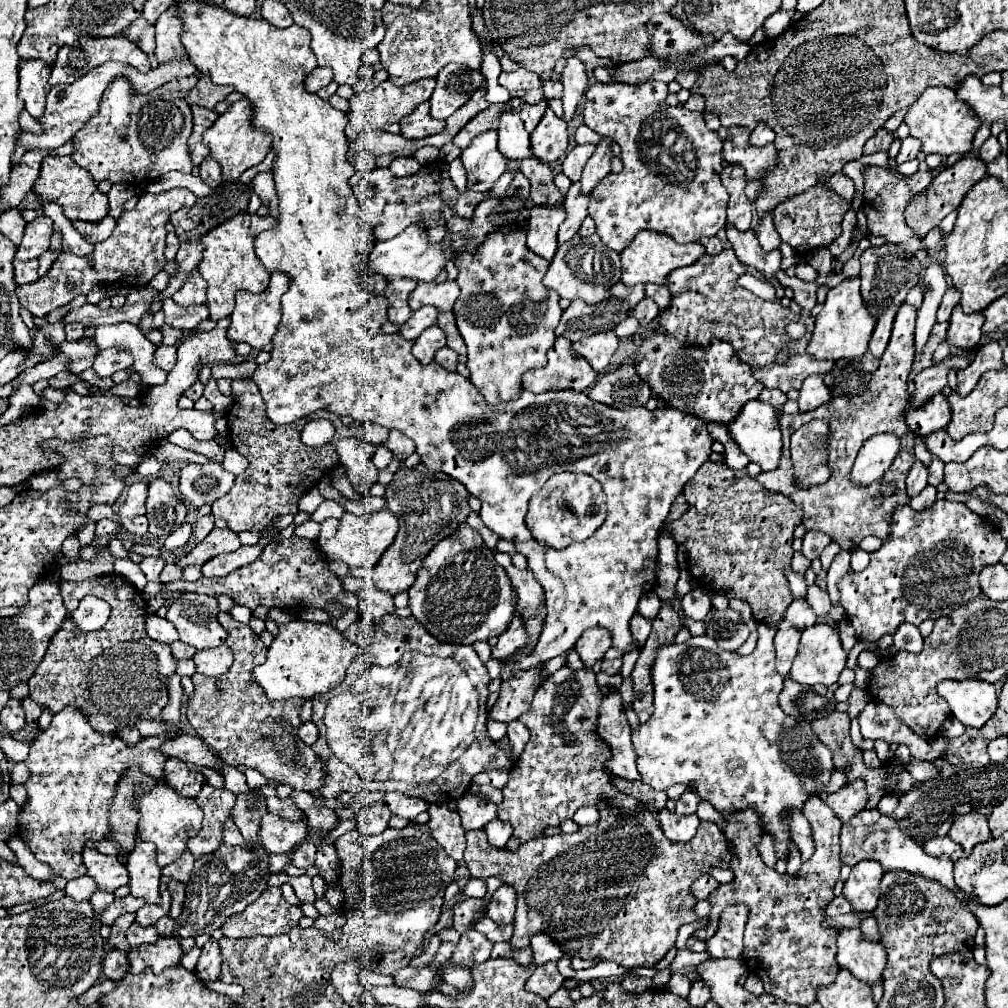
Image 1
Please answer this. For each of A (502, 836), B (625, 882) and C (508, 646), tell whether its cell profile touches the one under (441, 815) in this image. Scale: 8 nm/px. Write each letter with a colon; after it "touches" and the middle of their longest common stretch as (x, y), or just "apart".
A: apart
B: touches (465, 844)
C: apart

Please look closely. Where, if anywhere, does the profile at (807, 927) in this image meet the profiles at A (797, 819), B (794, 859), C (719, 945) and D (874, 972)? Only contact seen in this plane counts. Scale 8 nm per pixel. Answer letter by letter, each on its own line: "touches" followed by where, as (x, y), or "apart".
A: touches (811, 834)
B: touches (798, 874)
C: touches (743, 929)
D: touches (837, 949)

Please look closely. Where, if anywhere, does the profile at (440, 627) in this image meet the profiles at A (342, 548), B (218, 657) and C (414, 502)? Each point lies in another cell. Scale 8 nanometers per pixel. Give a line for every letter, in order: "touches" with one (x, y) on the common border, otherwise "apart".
A: apart
B: apart
C: touches (430, 551)

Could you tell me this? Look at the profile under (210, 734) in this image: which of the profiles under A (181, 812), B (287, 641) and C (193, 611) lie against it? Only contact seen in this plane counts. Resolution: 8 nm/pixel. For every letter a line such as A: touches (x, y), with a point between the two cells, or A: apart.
A: apart
B: touches (263, 688)
C: touches (222, 626)

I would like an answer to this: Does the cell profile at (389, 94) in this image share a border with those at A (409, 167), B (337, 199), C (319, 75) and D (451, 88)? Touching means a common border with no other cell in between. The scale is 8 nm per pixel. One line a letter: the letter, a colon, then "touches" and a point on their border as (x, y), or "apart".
A: apart
B: touches (345, 126)
C: apart
D: touches (433, 89)

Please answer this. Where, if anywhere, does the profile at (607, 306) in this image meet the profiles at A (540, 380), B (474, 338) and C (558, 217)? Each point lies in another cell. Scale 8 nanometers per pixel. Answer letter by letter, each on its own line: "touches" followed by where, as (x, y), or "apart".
A: touches (565, 337)
B: touches (558, 323)
C: apart

